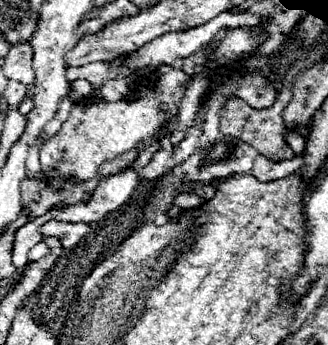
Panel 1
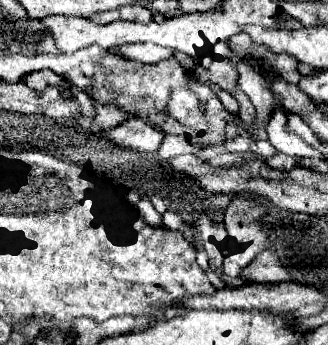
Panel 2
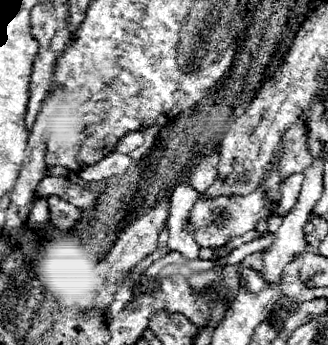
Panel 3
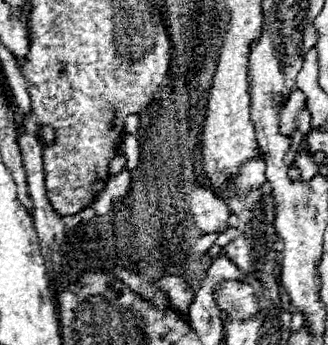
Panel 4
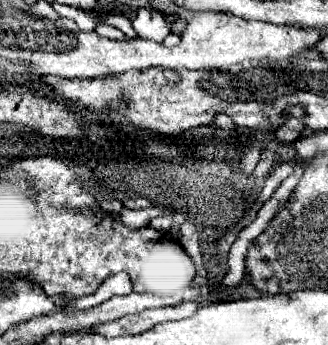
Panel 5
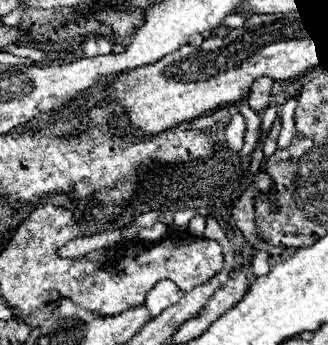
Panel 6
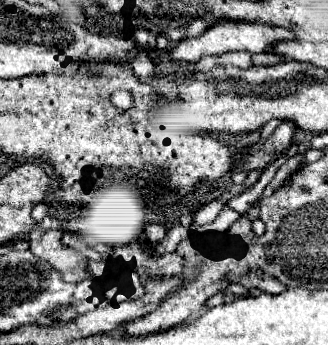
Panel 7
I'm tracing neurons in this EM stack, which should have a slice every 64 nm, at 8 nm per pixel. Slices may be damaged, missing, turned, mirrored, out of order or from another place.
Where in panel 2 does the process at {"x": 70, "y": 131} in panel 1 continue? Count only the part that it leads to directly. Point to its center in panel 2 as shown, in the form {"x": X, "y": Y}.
{"x": 185, "y": 106}

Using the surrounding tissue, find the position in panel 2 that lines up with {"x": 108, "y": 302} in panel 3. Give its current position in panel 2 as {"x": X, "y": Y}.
{"x": 305, "y": 174}

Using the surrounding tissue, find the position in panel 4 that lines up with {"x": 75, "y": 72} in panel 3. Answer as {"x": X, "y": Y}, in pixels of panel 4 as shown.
{"x": 38, "y": 126}

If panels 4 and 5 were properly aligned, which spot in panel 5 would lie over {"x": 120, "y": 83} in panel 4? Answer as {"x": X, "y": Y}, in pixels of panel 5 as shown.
{"x": 70, "y": 207}

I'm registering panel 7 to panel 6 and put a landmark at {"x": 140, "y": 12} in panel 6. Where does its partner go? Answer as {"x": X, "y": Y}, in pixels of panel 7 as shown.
{"x": 201, "y": 14}

